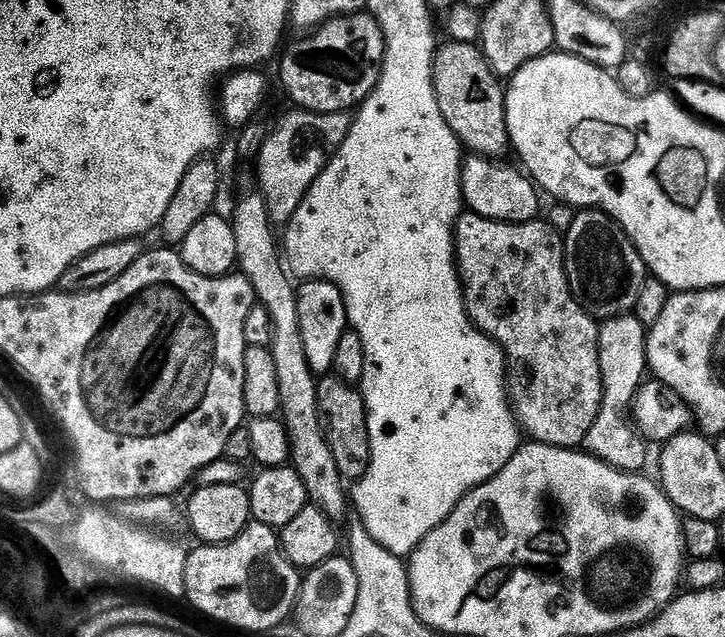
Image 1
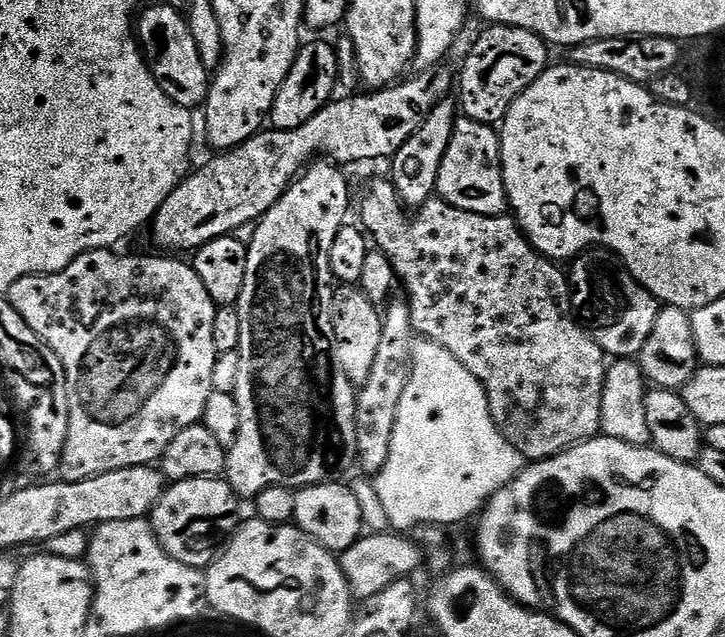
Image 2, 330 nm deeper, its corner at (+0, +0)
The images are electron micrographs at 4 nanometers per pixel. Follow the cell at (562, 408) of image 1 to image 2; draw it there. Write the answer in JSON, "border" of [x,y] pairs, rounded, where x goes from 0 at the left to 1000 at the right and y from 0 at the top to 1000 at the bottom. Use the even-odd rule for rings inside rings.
{"border":[[[539,281],[519,283],[502,301],[502,309],[497,314],[497,345],[494,352],[505,366],[509,378],[519,383],[530,394],[528,407],[539,414],[546,425],[548,441],[557,446],[556,463],[563,474],[566,487],[566,505],[570,523],[575,529],[586,534],[597,534],[604,543],[621,549],[654,593],[670,612],[670,625],[676,637],[679,659],[687,673],[714,706],[723,714],[724,724],[738,725],[742,722],[757,722],[770,713],[775,713],[783,703],[790,703],[794,697],[803,697],[808,691],[818,689],[829,677],[828,658],[830,656],[830,612],[833,611],[833,587],[836,582],[836,556],[817,535],[817,529],[806,520],[797,507],[789,488],[789,454],[783,443],[779,422],[771,413],[763,411],[741,396],[734,388],[734,381],[724,374],[717,363],[717,353],[712,350],[705,338],[694,339],[666,339],[665,336],[648,336],[643,330],[632,330],[621,323],[614,314],[597,311],[589,314],[579,327],[572,328],[574,339],[567,345],[556,320],[553,320],[549,305],[543,298]]]}

